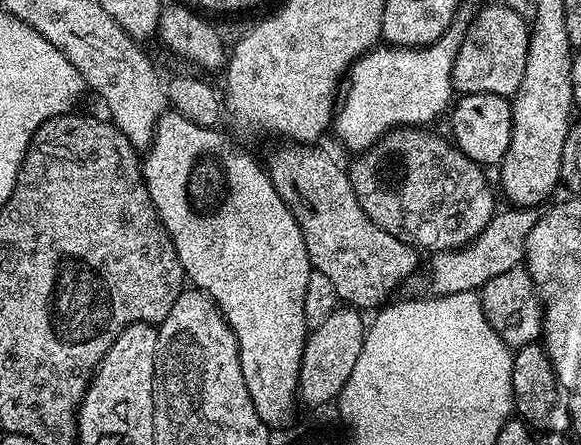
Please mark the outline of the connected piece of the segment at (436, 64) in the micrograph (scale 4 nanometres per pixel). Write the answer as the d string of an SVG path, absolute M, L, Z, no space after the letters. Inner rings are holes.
M456 23L448 27L445 31L445 35L441 35L441 39L437 39L432 45L426 45L421 49L403 50L398 47L376 47L367 53L364 57L359 58L358 61L351 67L349 74L345 79L345 92L341 97L341 104L336 108L335 116L333 118L333 133L339 136L339 141L347 149L352 149L352 154L359 154L365 148L370 148L384 133L388 133L398 127L427 127L435 121L439 116L446 114L453 105L453 86L451 83L451 71L453 69L453 63L456 59L456 51L460 47L460 43L463 41L464 34L467 33L467 25L463 23Z

